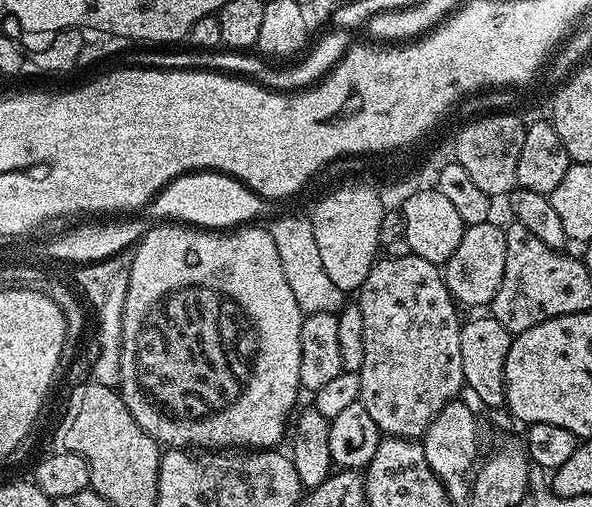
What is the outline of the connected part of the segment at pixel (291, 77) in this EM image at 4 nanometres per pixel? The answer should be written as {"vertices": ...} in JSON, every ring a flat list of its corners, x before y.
{"vertices":[[331,30,321,35,317,42,306,51,306,54,299,60,299,64,287,64,285,68,275,68,266,59,249,52,234,52,230,50,201,51,199,49,189,49,189,52,163,52,161,48,141,48,128,55,130,65,137,65,142,69,161,70,191,70,201,69,210,72,227,73,231,76,243,77,248,81,253,81,258,85,267,87,269,90,299,90,306,86,313,85,332,70,335,63,341,59,348,50,351,39,343,30]]}

